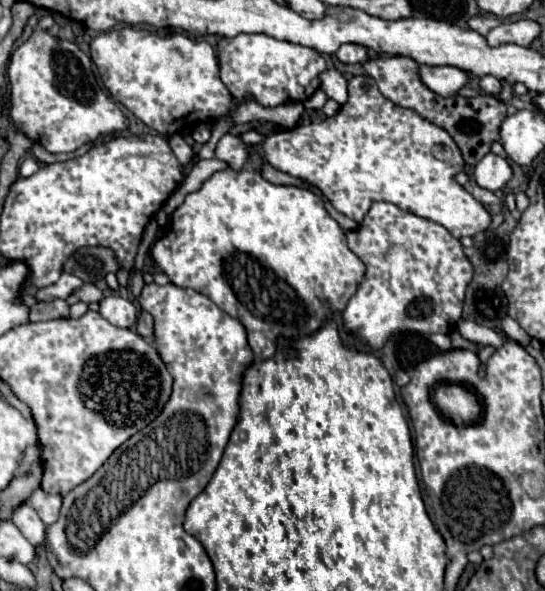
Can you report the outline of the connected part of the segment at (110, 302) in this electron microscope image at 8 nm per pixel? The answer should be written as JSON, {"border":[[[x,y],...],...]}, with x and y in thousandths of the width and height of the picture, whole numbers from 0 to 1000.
{"border":[[[196,501],[182,511],[182,518],[185,535],[218,555],[240,555],[251,545],[251,521],[222,501]]]}

